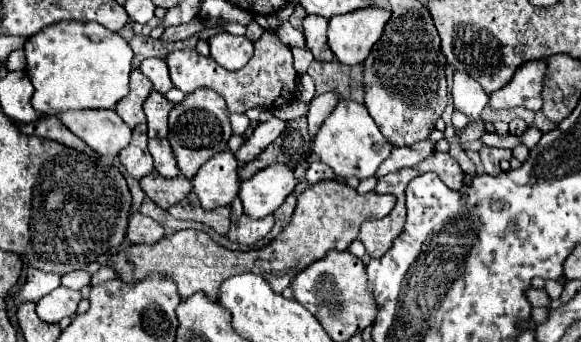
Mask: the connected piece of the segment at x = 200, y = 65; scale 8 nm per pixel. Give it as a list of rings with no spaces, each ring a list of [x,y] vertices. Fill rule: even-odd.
[[[264,30],[262,38],[256,42],[254,56],[250,58],[250,62],[244,68],[240,68],[236,72],[224,70],[210,56],[202,56],[196,50],[188,50],[188,48],[170,52],[166,56],[166,64],[170,68],[170,78],[178,90],[182,90],[184,94],[190,94],[202,86],[212,88],[224,96],[228,110],[238,112],[238,114],[244,114],[246,110],[256,108],[256,106],[272,108],[272,106],[282,106],[282,104],[290,102],[294,98],[296,78],[298,78],[298,74],[292,66],[290,48],[284,46],[280,42],[280,38],[270,30]]]

